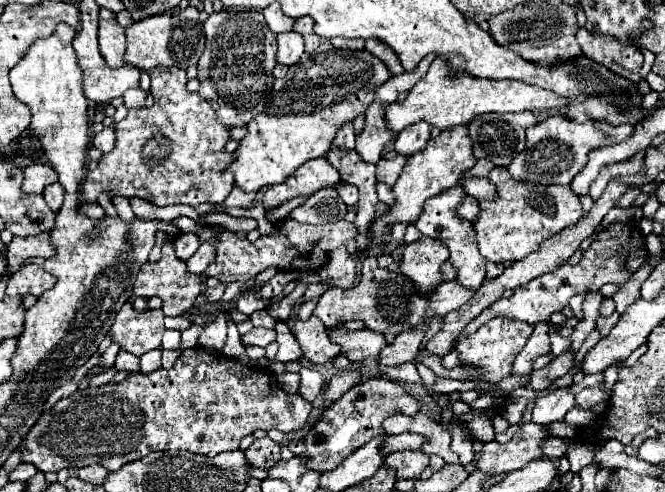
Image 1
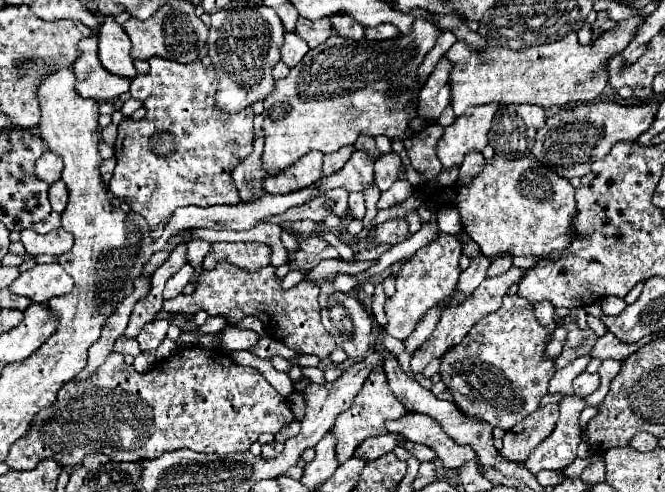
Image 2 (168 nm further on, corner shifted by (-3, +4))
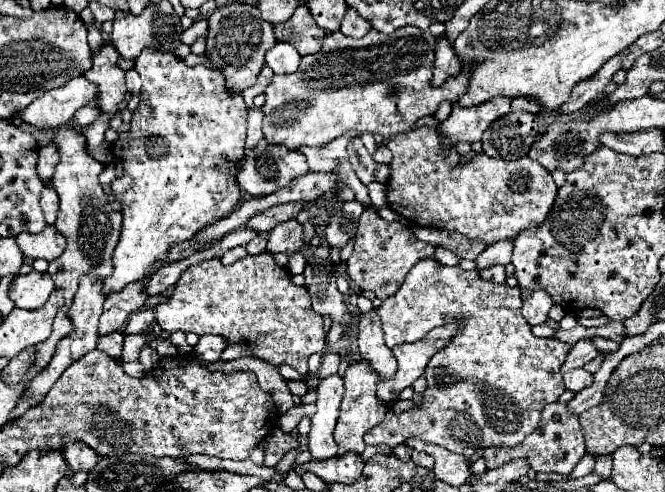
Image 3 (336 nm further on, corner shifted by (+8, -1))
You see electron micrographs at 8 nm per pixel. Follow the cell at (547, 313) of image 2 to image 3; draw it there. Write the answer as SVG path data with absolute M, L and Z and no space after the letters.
M522 290L522 314L528 320L528 324L544 324L548 318L548 310L552 308L552 296L548 296L548 292L544 290Z

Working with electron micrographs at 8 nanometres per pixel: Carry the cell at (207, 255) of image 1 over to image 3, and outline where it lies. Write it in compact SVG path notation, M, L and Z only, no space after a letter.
M138 310L128 318L128 324L124 328L124 334L144 334L154 324L154 310Z

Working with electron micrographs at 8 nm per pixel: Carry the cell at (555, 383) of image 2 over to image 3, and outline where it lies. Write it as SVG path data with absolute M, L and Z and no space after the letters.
M580 340L578 344L572 346L572 350L566 356L566 362L562 366L562 372L568 372L572 368L582 368L586 362L594 360L598 356L596 346L592 344L592 340Z

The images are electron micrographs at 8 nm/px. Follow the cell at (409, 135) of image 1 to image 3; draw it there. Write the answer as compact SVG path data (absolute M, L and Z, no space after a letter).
M440 36L438 44L436 44L436 60L434 60L434 86L440 86L448 76L456 76L462 70L462 62L460 58L456 58L452 44Z

